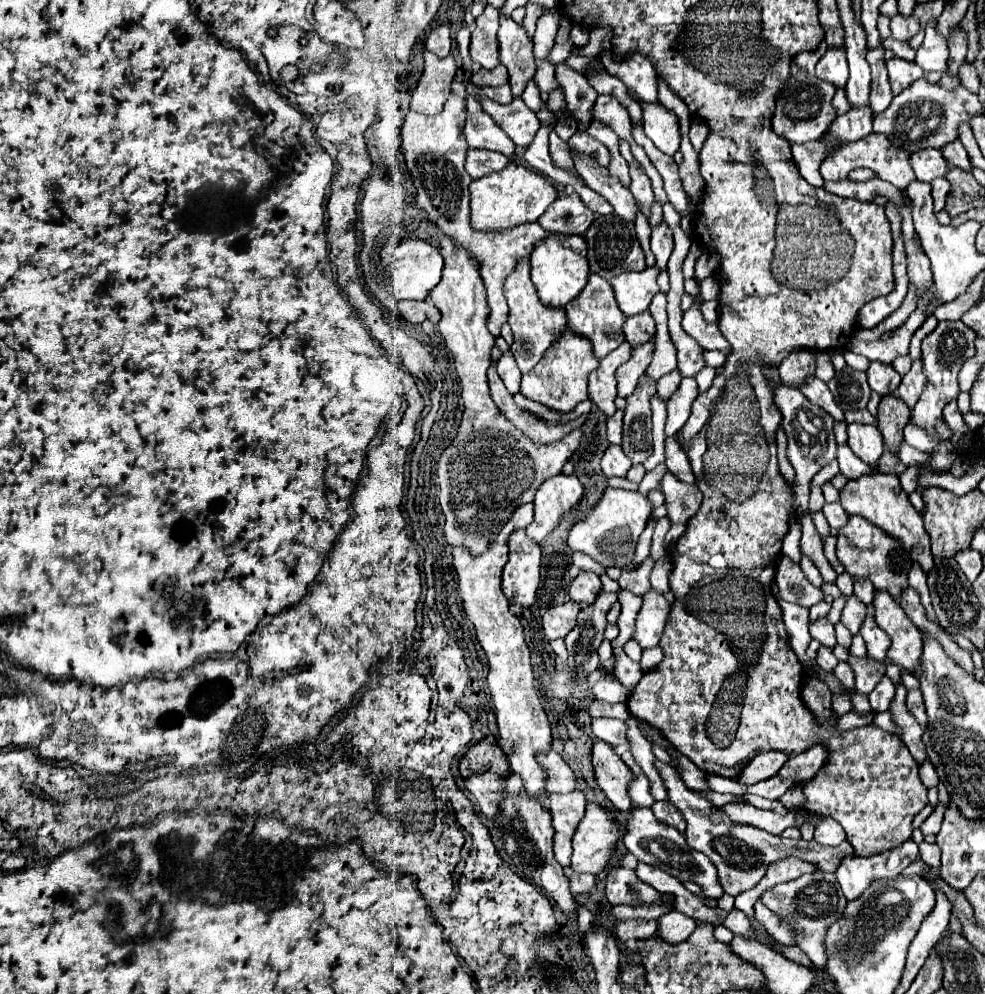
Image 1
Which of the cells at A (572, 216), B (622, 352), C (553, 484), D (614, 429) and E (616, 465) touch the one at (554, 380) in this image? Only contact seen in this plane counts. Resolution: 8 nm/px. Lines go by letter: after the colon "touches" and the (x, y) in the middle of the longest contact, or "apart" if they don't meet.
A: apart
B: touches (587, 379)
C: apart
D: apart
E: apart

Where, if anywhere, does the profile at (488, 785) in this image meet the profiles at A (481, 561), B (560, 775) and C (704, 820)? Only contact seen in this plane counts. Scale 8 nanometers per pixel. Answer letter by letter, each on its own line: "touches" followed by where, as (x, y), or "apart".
A: touches (520, 779)
B: apart
C: apart

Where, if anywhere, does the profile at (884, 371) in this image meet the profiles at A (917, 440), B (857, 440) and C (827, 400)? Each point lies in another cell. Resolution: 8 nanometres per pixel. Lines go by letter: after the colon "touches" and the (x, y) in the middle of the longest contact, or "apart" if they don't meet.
A: apart
B: apart
C: apart

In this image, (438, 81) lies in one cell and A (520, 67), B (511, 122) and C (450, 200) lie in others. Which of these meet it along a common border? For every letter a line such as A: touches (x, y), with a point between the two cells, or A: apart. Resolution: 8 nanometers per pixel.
A: apart
B: apart
C: touches (432, 115)

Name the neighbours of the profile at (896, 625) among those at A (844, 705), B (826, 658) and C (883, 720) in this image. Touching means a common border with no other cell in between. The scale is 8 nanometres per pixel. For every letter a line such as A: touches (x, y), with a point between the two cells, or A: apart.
A: apart
B: apart
C: apart

